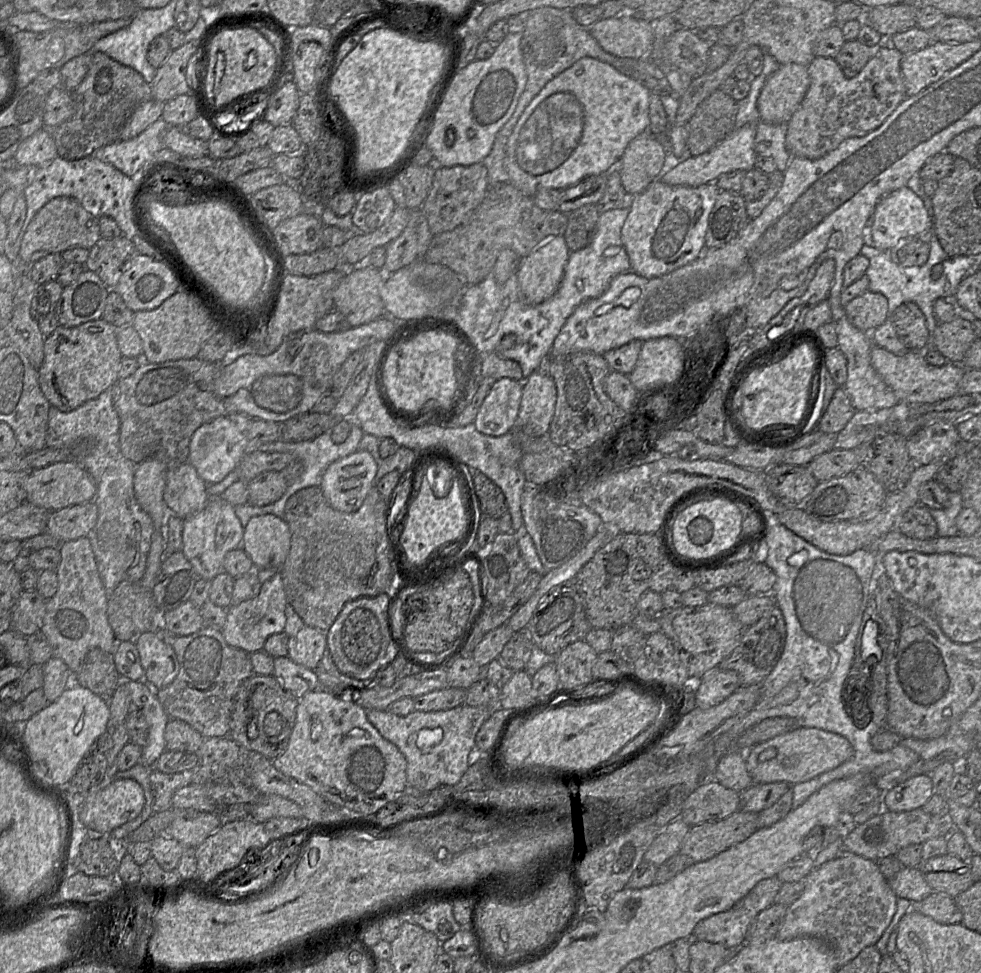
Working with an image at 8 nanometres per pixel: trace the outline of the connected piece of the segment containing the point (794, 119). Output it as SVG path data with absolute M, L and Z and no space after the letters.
M882 43L876 54L853 78L847 78L835 58L815 57L807 66L810 85L788 122L786 147L794 157L817 159L850 137L861 137L878 128L907 97L901 74L903 54Z

